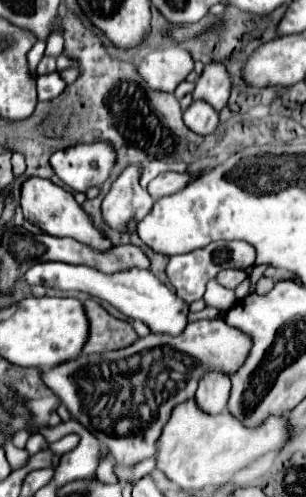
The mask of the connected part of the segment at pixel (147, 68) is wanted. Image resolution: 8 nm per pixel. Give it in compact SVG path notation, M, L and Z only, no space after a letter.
M184 47L156 49L138 67L142 79L152 89L162 91L174 91L176 85L182 83L192 69L194 69L192 55Z

